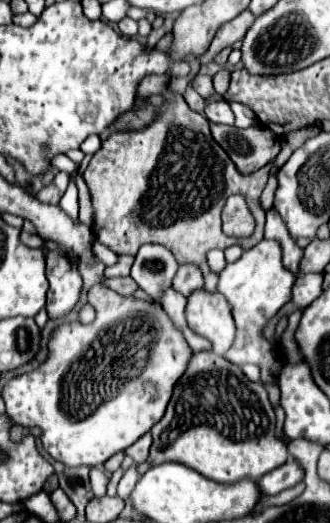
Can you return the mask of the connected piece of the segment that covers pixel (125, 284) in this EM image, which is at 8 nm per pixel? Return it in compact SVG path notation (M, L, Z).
M103 277L101 283L103 283L105 287L109 287L109 289L113 289L113 291L125 295L125 297L127 297L127 295L133 295L135 289L137 289L137 285L135 285L135 281L133 281L131 277L115 277L115 279Z

